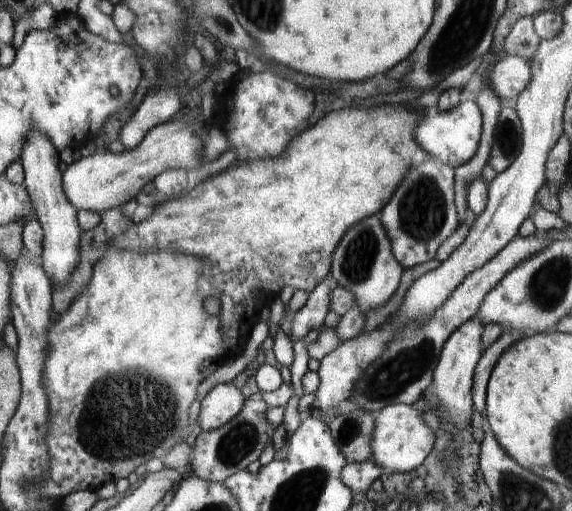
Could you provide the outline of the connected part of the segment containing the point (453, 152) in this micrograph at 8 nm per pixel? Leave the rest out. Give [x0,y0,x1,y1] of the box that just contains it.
[415,101,482,169]

